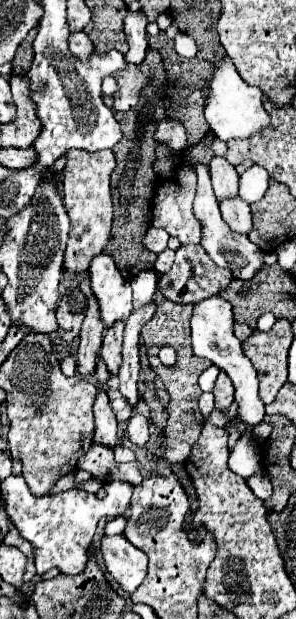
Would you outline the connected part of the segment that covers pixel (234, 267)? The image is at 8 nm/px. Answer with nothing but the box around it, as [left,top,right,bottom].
[194,164,264,280]

